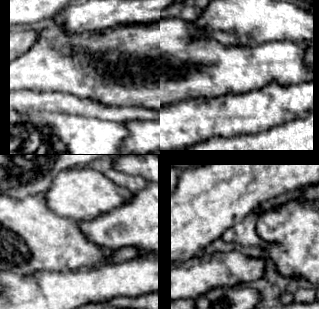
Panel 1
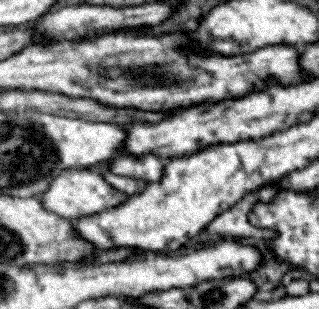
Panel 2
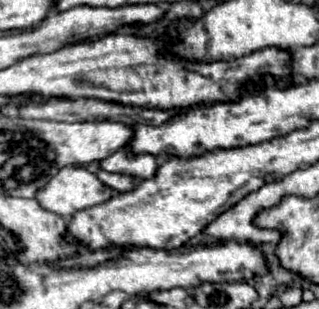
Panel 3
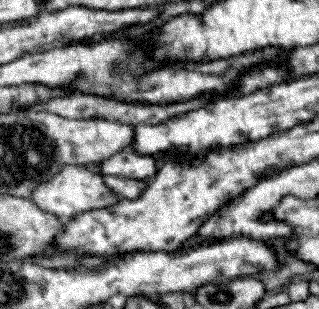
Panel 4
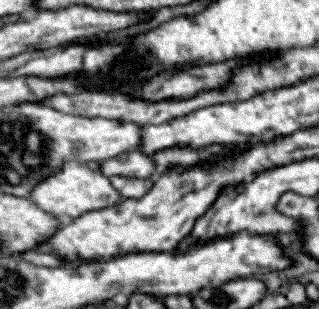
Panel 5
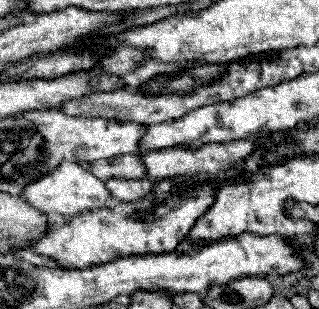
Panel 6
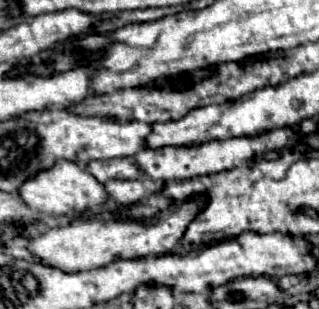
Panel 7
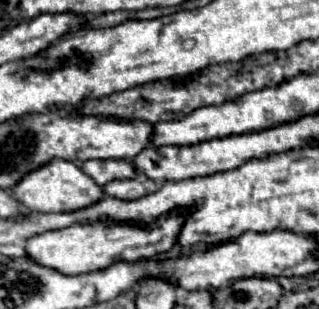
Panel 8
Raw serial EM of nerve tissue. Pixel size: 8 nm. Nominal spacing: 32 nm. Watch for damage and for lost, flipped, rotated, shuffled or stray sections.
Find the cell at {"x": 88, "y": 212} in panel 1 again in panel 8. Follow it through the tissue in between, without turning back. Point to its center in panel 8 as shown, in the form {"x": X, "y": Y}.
{"x": 61, "y": 187}

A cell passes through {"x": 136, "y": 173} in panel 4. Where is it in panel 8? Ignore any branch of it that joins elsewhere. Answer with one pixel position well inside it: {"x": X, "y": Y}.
{"x": 102, "y": 171}

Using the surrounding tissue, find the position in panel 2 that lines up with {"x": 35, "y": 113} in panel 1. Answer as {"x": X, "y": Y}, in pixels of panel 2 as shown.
{"x": 20, "y": 113}

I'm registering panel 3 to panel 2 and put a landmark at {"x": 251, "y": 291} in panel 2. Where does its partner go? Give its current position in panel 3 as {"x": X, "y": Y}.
{"x": 248, "y": 296}

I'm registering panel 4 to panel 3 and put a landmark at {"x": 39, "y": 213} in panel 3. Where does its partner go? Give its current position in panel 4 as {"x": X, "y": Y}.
{"x": 38, "y": 213}

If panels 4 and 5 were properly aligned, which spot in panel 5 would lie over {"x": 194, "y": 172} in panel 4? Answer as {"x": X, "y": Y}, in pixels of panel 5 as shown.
{"x": 195, "y": 169}

